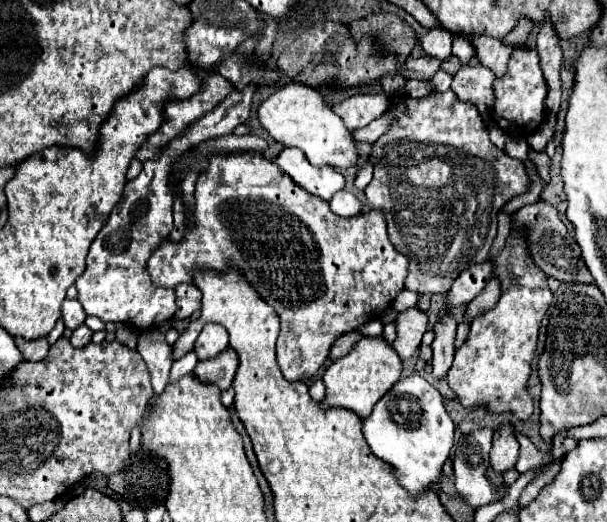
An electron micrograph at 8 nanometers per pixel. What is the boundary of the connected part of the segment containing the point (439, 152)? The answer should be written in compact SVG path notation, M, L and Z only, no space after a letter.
M451 89L445 93L431 91L419 101L399 97L397 107L395 103L391 107L397 125L389 127L389 131L373 143L369 155L375 173L371 183L365 187L367 207L385 213L391 243L409 259L405 289L419 293L447 293L459 273L489 257L489 249L497 235L497 213L501 205L529 187L525 163L499 151L489 141L489 133L483 127L477 107L459 101Z

